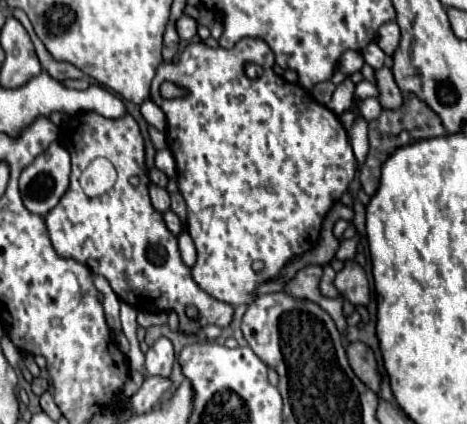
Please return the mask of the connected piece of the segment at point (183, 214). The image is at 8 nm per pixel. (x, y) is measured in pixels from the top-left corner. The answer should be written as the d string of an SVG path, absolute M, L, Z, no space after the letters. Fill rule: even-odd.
M179 192L171 194L171 210L181 218L181 222L185 224L185 218L187 218L187 210L185 210L185 200Z

